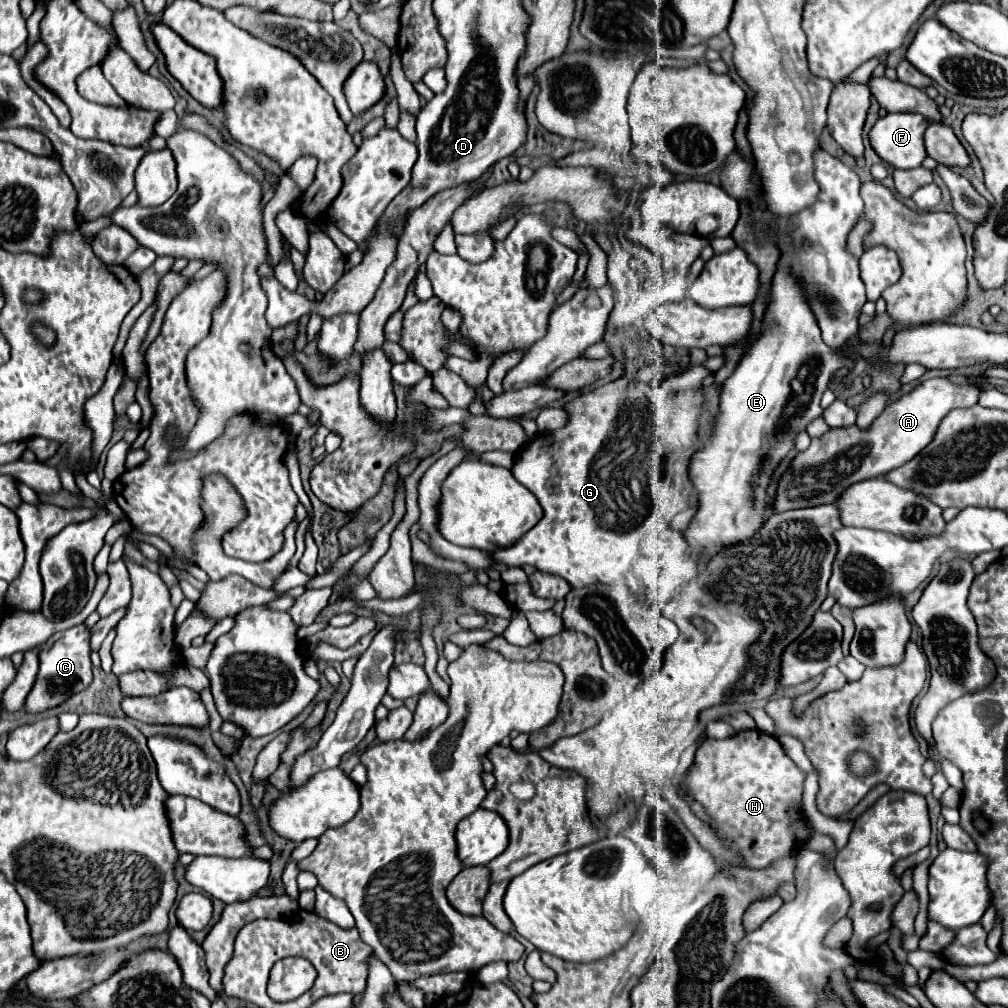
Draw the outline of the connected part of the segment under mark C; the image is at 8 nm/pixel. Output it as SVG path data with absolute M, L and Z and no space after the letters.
M74 625L66 631L54 633L38 653L40 671L38 679L24 703L28 713L42 713L44 709L56 707L66 701L70 695L84 691L92 683L92 663L90 663L90 647L88 647L90 629L86 625Z

